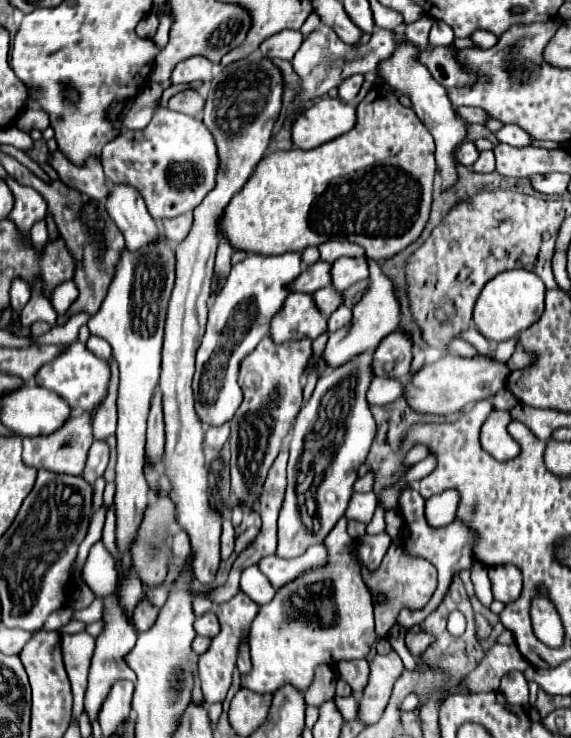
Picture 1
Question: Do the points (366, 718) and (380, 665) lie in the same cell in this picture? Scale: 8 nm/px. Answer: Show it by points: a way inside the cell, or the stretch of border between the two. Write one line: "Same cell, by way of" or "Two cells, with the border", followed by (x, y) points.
Same cell, by way of (381, 692)

